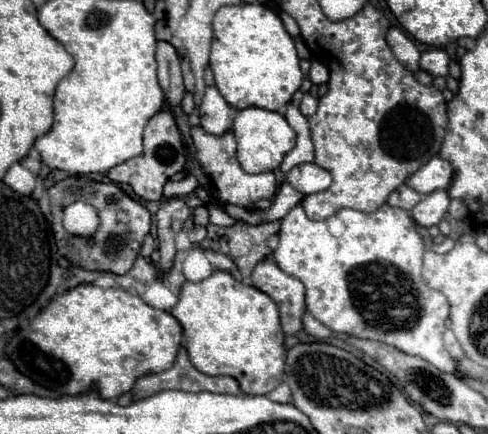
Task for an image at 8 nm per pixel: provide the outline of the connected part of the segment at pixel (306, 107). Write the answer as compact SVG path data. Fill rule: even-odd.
M305 93L303 101L301 101L301 105L299 105L299 111L301 111L305 117L311 117L311 115L317 111L317 99L315 99L313 95Z

